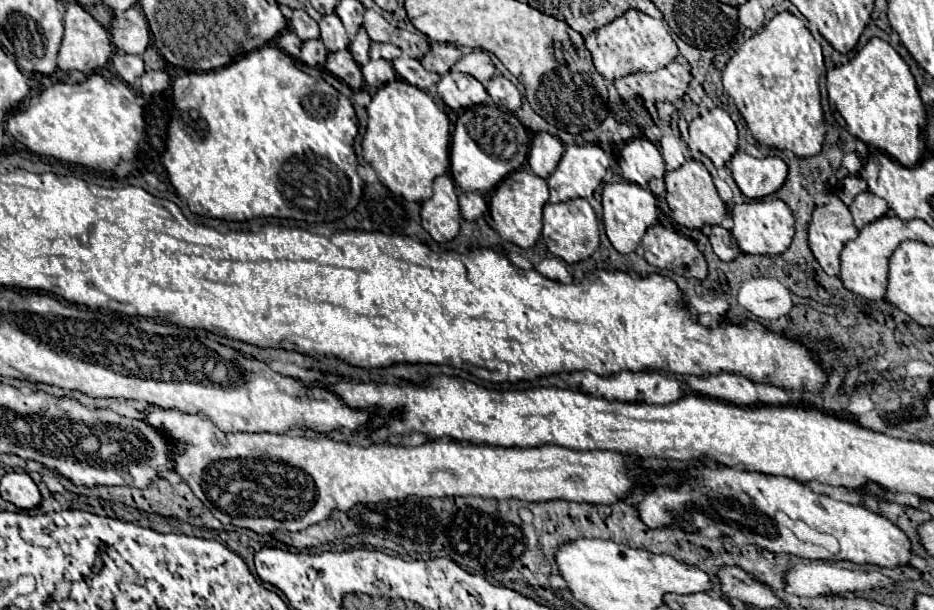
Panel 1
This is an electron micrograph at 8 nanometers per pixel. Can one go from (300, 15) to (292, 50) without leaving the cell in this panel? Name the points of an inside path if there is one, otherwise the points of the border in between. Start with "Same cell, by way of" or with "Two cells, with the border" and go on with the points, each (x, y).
Two cells, with the border (289, 28), (292, 29), (292, 31), (295, 31), (295, 34), (297, 34), (298, 39), (301, 39), (302, 42)

